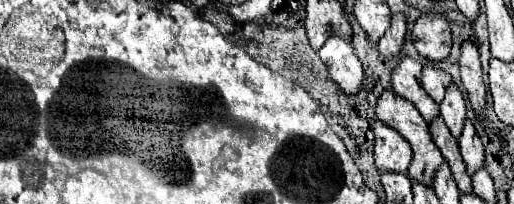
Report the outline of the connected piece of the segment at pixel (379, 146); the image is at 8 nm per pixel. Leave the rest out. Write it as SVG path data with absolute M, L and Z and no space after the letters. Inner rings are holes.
M375 122L375 166L379 172L405 174L411 164L411 146L399 132L387 128L383 122Z

